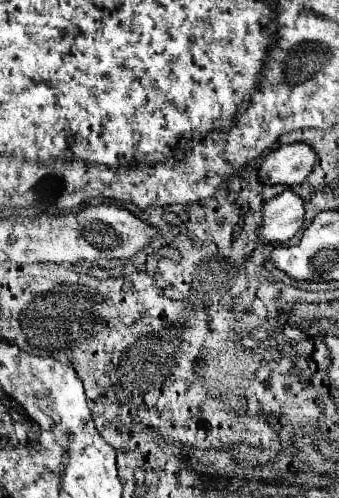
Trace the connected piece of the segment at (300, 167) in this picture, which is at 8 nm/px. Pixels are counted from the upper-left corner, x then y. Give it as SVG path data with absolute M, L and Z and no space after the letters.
M306 142L282 144L272 150L260 166L260 180L264 184L302 184L316 164L316 152Z

